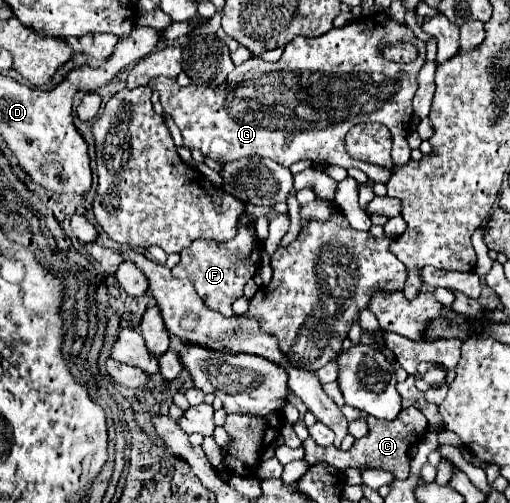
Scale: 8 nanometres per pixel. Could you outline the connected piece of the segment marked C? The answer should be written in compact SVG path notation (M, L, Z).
M415 407L404 408L396 420L388 422L388 420L378 420L378 418L368 418L366 420L368 426L370 426L370 434L356 440L352 444L352 448L348 451L343 451L336 446L328 446L328 448L320 448L312 442L312 438L308 436L304 440L304 450L306 450L306 456L304 460L308 464L316 464L316 462L326 462L326 464L332 464L334 468L338 470L346 470L346 468L354 468L354 466L364 466L364 464L370 464L372 468L386 468L390 472L394 472L396 478L408 478L410 474L410 458L408 458L408 448L412 444L418 444L424 434L426 434L426 428L428 428L428 420L424 418L424 414Z

